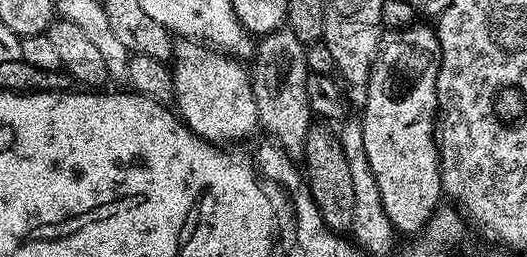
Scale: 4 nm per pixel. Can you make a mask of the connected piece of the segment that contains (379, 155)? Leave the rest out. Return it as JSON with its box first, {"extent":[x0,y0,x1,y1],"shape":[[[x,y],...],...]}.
{"extent":[361,22,443,236],"shape":[[[422,22],[382,32],[379,48],[365,84],[367,96],[363,99],[363,115],[361,114],[365,157],[369,157],[369,169],[373,177],[377,177],[377,189],[381,189],[381,205],[396,232],[403,234],[404,231],[407,235],[416,234],[415,236],[426,228],[428,219],[440,206],[443,195],[437,142],[439,36],[434,26],[426,27]]]}

